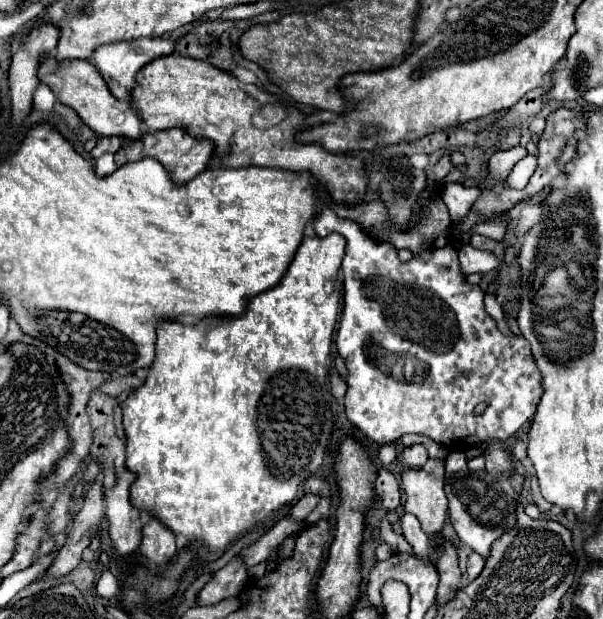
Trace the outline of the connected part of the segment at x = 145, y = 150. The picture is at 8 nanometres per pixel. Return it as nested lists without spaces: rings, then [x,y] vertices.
[[[169,129],[157,133],[143,133],[139,139],[125,143],[121,151],[115,153],[115,161],[117,165],[125,165],[129,161],[139,161],[143,157],[155,157],[165,165],[165,169],[177,183],[187,183],[207,167],[213,149],[215,143],[211,139],[195,139],[189,133],[185,133],[185,129]]]

